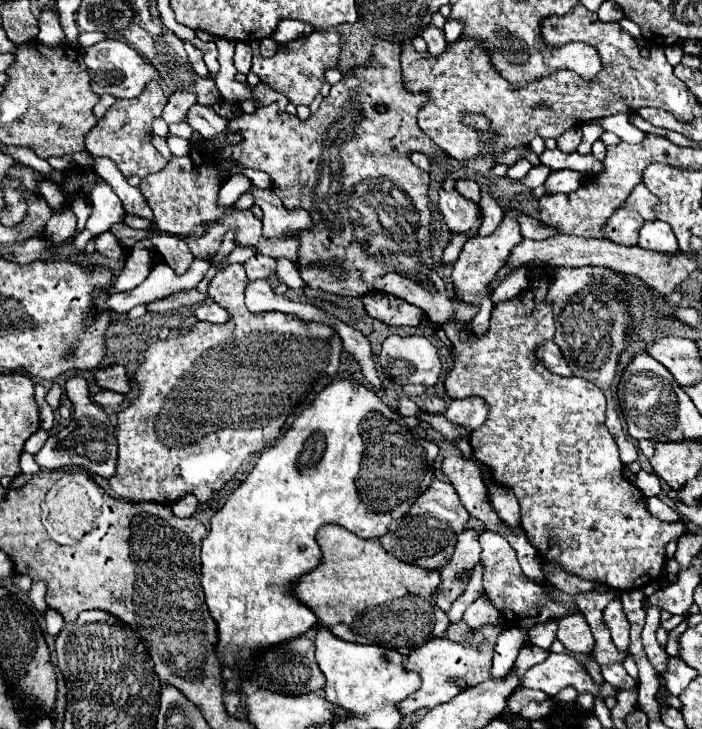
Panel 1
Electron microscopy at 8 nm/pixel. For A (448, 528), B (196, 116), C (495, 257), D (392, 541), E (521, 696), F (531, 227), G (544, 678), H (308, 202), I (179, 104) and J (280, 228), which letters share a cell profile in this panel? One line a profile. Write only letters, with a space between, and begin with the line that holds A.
A D
B
C
E
F
G
H
I
J

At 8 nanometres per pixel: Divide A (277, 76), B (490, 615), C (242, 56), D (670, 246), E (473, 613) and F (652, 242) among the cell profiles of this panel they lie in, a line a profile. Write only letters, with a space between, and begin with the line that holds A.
A
B E
C
D F

